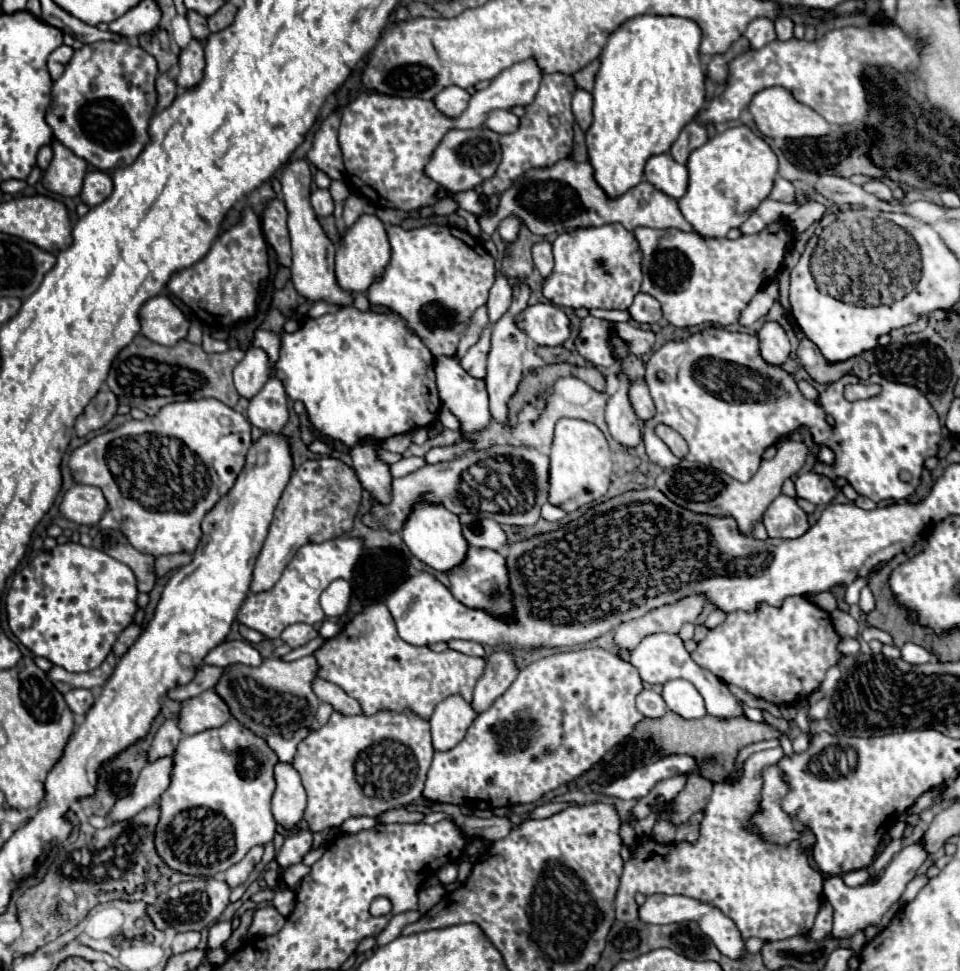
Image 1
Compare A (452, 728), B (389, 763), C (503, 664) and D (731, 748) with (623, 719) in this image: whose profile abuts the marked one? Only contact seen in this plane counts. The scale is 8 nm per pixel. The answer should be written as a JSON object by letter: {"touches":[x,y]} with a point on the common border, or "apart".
{"A":{"touches":[461,739]},"B":{"touches":[426,774]},"C":{"touches":[500,695]},"D":{"touches":[605,755]}}

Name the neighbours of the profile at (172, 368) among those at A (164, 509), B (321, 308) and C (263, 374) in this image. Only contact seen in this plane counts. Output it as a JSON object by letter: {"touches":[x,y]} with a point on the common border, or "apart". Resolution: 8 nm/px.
{"A":{"touches":[193,399]},"B":"apart","C":{"touches":[233,377]}}

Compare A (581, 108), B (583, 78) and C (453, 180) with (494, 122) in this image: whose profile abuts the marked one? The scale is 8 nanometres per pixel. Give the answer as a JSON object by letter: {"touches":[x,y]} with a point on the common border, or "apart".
{"A":"apart","B":"apart","C":{"touches":[491,130]}}

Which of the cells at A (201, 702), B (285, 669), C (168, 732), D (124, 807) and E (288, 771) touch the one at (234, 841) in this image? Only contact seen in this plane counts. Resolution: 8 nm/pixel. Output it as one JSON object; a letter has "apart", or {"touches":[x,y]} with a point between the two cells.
{"A":{"touches":[208,729]},"B":{"touches":[247,727]},"C":{"touches":[176,745]},"D":{"touches":[170,777]},"E":{"touches":[272,795]}}

